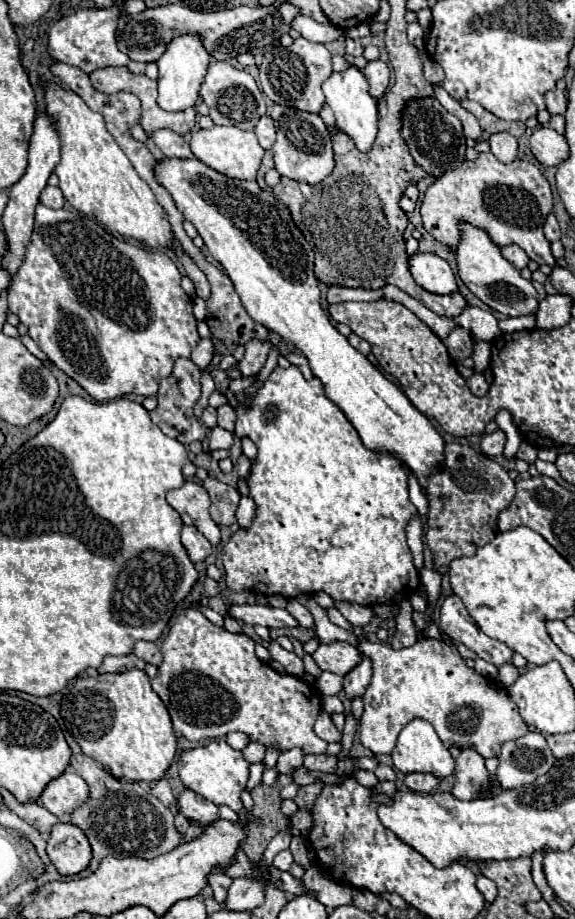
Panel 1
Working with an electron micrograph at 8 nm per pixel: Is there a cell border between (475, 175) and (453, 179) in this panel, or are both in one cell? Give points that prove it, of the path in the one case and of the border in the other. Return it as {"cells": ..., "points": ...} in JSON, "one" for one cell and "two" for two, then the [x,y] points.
{"cells":"one","points":[[455,178]]}

